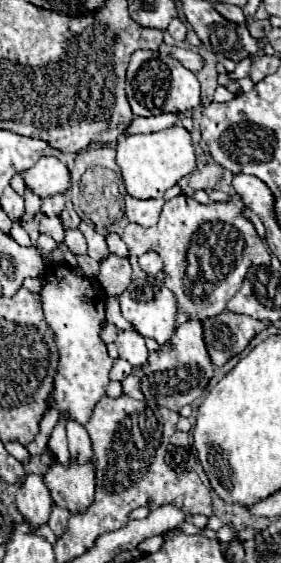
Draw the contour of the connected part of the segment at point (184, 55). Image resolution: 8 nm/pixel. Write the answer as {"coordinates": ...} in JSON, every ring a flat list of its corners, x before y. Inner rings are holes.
{"coordinates":[[172,47,170,55,172,55,174,59,178,59,186,69,190,69,190,71,194,71,194,73,198,73,205,63,198,53,194,53,194,51,190,51,190,49,182,49,182,47]]}

